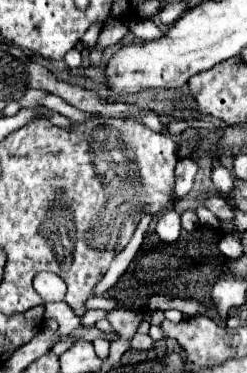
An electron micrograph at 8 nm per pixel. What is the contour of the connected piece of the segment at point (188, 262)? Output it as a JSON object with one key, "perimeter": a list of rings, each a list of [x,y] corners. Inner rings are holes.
{"perimeter":[[[183,231],[181,237],[173,243],[163,243],[155,233],[151,233],[145,237],[129,269],[105,293],[105,297],[137,313],[147,313],[147,303],[153,295],[163,295],[167,299],[195,299],[209,307],[207,311],[197,315],[213,317],[219,325],[225,325],[225,319],[211,307],[211,297],[209,297],[209,287],[225,275],[227,263],[229,263],[229,259],[219,251],[217,243],[219,239],[207,239],[207,231],[203,231],[201,243],[199,243],[199,231],[193,231],[193,233]]]}

